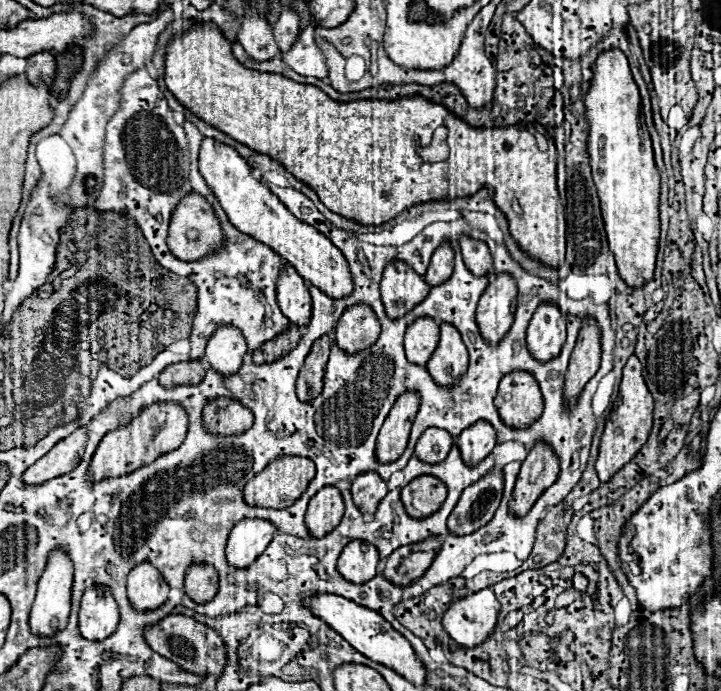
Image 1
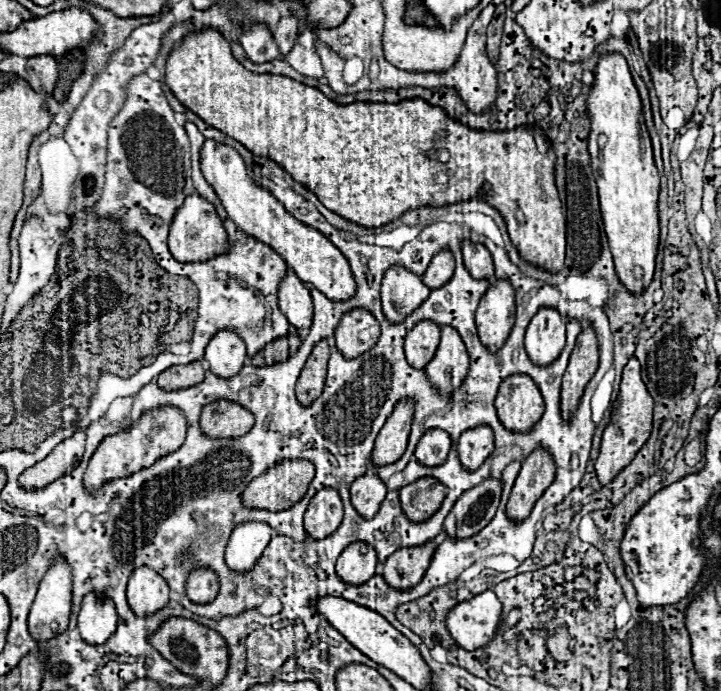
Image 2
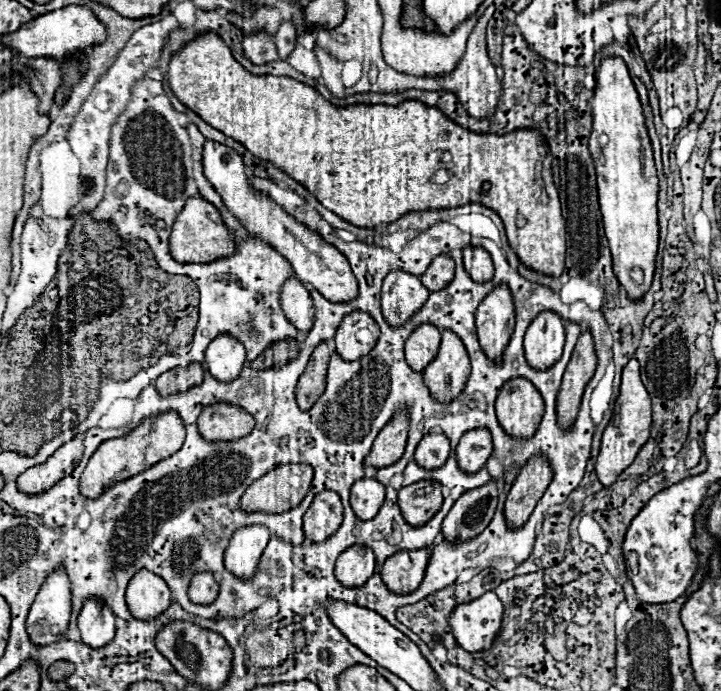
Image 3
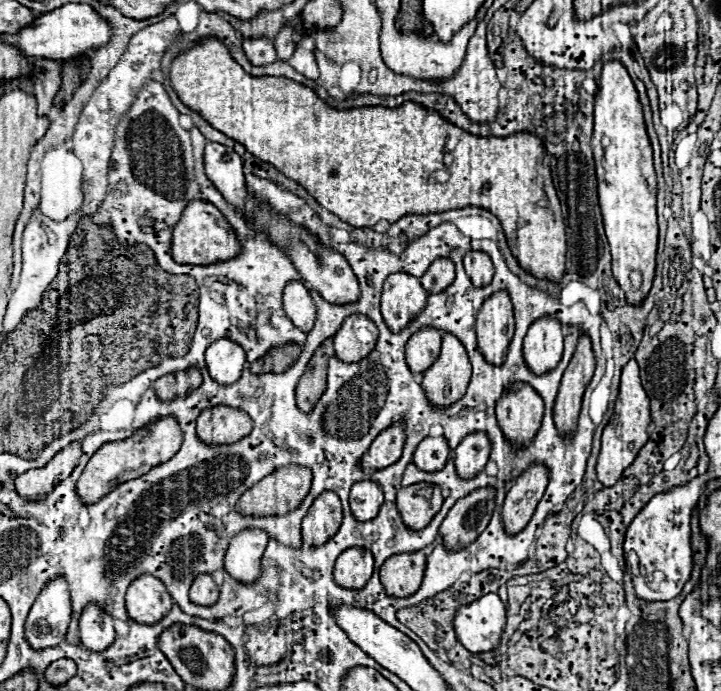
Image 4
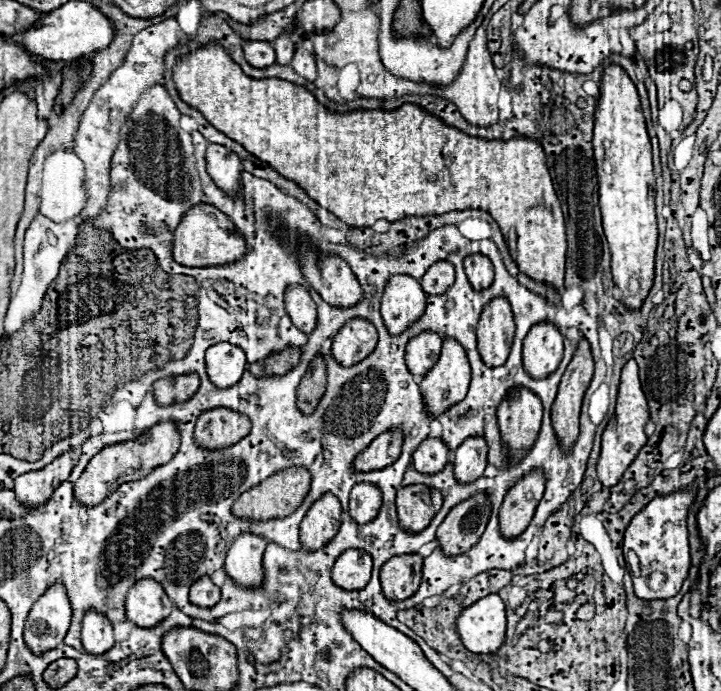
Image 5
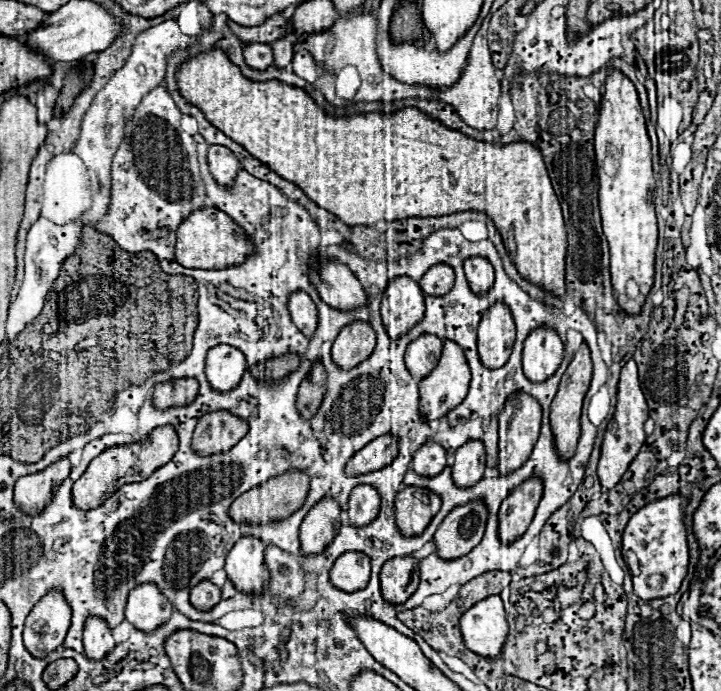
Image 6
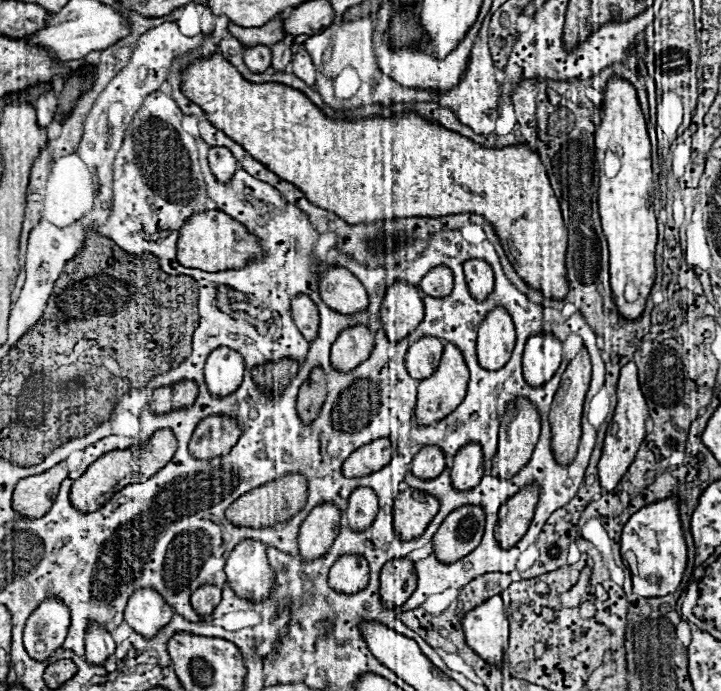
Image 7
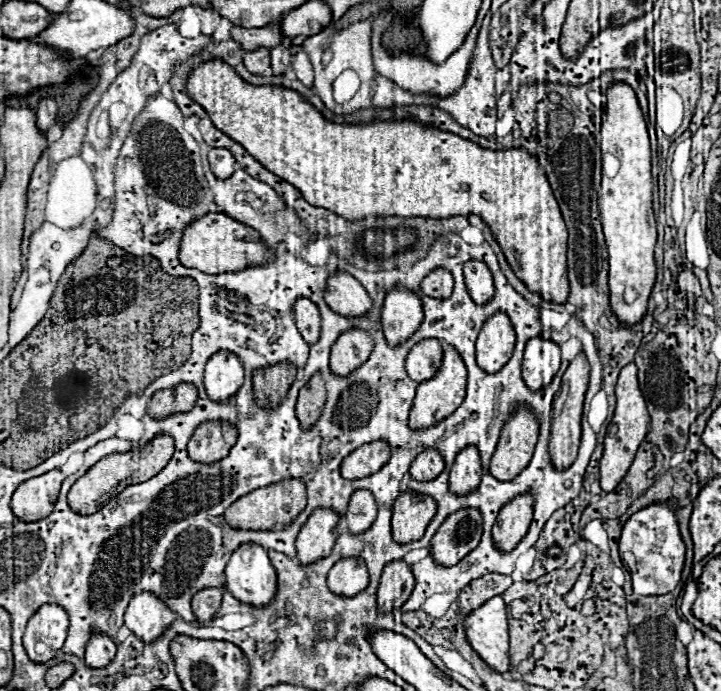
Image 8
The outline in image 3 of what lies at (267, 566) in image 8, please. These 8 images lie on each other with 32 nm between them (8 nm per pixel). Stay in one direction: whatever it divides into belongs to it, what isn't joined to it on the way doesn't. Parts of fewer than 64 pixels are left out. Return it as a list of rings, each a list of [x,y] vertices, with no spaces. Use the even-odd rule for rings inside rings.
[[[250,524],[236,530],[226,548],[226,568],[240,578],[250,578],[258,566],[258,560],[270,536],[270,530],[260,524]]]

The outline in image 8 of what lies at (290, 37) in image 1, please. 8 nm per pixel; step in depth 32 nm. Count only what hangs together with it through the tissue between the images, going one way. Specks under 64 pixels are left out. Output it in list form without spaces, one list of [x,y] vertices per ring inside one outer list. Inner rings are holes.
[[[278,44],[270,50],[272,54],[272,70],[276,74],[284,74],[286,68],[290,66],[290,60],[292,60],[292,54],[288,50],[288,44]]]

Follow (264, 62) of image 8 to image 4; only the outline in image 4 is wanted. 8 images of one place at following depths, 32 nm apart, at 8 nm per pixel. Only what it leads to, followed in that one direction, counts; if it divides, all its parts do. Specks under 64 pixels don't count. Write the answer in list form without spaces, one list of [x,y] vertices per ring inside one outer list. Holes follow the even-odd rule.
[[[244,38],[244,54],[252,64],[272,64],[278,60],[274,40],[270,38]]]

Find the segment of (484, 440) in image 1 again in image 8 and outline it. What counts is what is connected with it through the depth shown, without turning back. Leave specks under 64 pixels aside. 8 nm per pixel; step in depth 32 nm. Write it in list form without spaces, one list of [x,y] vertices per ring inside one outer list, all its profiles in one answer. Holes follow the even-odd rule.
[[[466,446],[458,452],[454,466],[450,470],[450,490],[456,494],[472,492],[482,478],[482,462],[480,450],[476,446]]]

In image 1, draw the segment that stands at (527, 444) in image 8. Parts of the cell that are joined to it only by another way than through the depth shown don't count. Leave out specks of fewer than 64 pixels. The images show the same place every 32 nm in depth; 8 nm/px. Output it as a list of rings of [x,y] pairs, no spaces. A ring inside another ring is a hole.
[[[526,370],[508,372],[500,380],[494,404],[500,412],[500,418],[512,428],[526,428],[544,410],[540,386]]]

